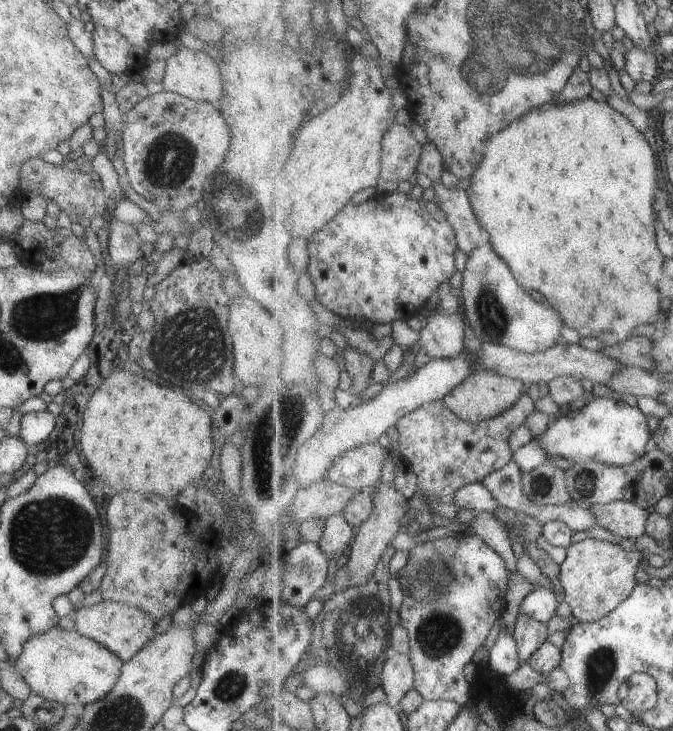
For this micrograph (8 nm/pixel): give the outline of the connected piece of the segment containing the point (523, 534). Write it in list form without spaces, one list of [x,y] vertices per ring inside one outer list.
[[[503,507],[496,510],[496,518],[500,520],[500,524],[504,528],[510,530],[511,544],[514,544],[518,539],[526,550],[532,542],[536,542],[540,536],[544,537],[544,525],[540,520],[526,512],[515,510],[512,508]]]

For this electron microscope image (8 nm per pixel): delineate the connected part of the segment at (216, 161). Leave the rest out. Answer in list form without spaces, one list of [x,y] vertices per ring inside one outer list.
[[[162,91],[148,95],[148,98],[140,100],[136,106],[133,106],[124,114],[126,126],[122,133],[122,141],[124,149],[123,160],[125,162],[125,167],[127,168],[125,181],[131,184],[134,192],[137,192],[140,196],[143,196],[146,200],[152,202],[152,204],[154,204],[161,212],[170,212],[170,210],[172,210],[172,212],[183,212],[189,206],[201,205],[206,178],[208,178],[208,176],[224,162],[226,152],[228,152],[228,148],[230,148],[230,128],[228,128],[226,120],[222,118],[222,114],[220,114],[214,106],[215,105],[206,101],[197,101],[185,96],[180,96],[179,94],[174,94],[170,91]]]

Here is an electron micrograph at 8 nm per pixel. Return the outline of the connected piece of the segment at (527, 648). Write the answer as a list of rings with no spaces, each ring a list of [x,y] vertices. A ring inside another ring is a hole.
[[[519,614],[515,628],[515,637],[517,638],[520,660],[526,664],[532,658],[532,655],[548,642],[550,628],[528,614]]]

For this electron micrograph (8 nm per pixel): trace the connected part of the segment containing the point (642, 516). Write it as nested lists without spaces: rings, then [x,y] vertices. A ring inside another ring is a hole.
[[[620,500],[610,504],[596,504],[590,510],[598,516],[598,526],[622,538],[640,538],[647,534],[650,510],[637,502]]]

